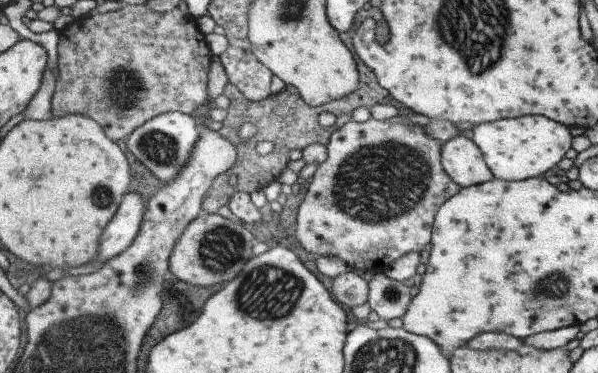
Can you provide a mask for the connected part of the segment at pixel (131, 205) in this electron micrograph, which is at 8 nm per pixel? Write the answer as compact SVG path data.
M137 191L125 194L120 209L101 238L101 254L97 260L105 263L125 252L137 238L145 222L145 212L147 208Z

